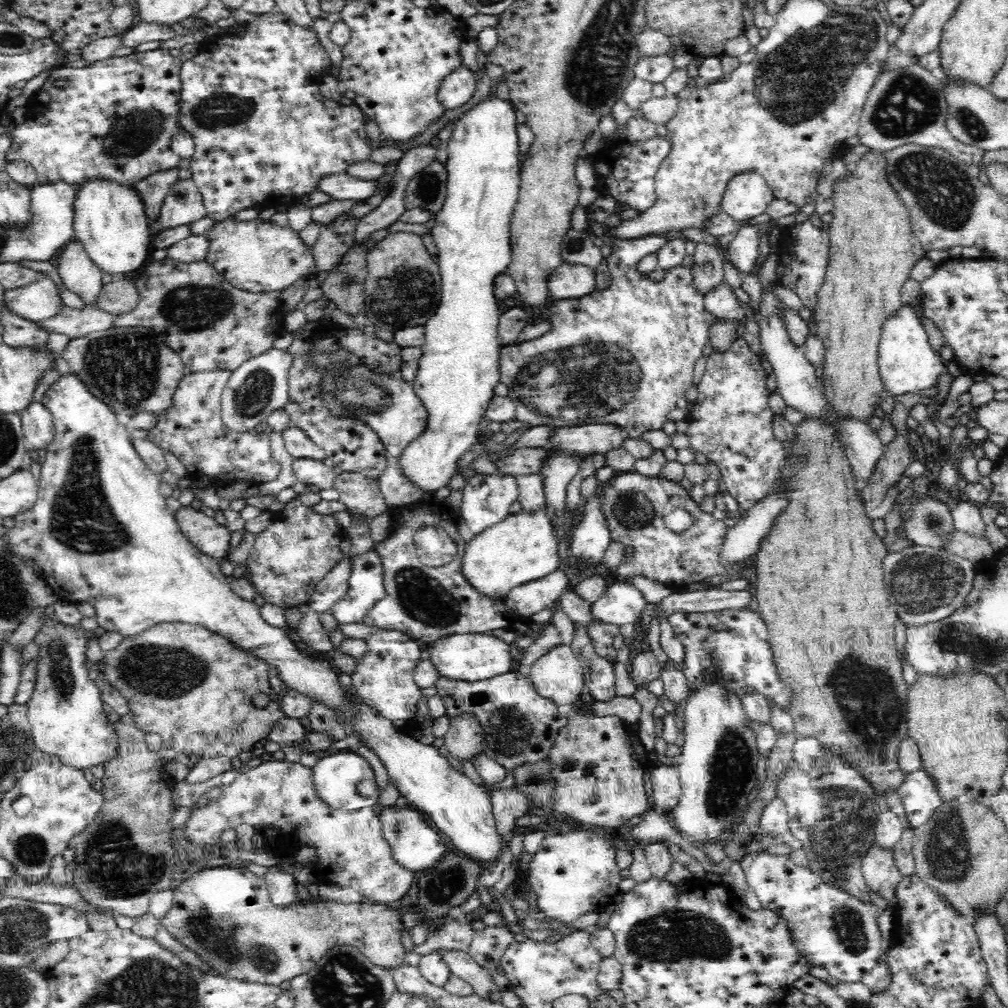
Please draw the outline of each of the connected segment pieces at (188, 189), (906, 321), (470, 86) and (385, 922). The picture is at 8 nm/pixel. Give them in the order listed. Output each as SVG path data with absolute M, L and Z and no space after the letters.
M178 179L168 191L160 216L154 226L158 232L183 225L194 225L202 218L208 217L204 201L196 183L192 179Z
M902 305L884 318L880 326L880 342L877 348L877 364L884 388L892 396L918 394L926 388L936 388L936 382L947 373L946 362L940 353L932 348L922 321L909 305Z
M464 64L444 77L437 98L446 111L462 107L471 100L476 89L475 77L472 70Z
M244 866L209 867L177 882L173 888L173 905L160 919L160 924L186 948L192 949L206 964L210 964L216 975L270 986L278 986L284 980L290 981L308 973L329 948L344 944L357 948L372 964L386 970L393 971L405 963L405 950L400 939L405 928L400 910L367 901L344 904L315 899L304 902L304 906L302 901L276 906L270 900L264 877L255 875Z

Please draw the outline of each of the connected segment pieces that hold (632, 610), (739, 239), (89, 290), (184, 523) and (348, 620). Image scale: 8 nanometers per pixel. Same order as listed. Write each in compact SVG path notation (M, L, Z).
M614 581L606 593L591 604L593 621L622 627L637 624L646 608L644 596L628 582Z
M744 225L736 232L736 236L727 247L729 260L740 273L749 273L756 264L758 246L760 246L759 232L758 225Z
M76 238L68 240L53 259L58 274L66 287L80 296L86 305L96 302L96 296L105 285L103 272L84 251L84 245Z
M183 507L175 512L183 535L197 546L197 551L216 561L227 558L230 547L230 530L220 520L208 516L208 512L192 507Z
M375 549L352 560L348 591L330 610L340 625L364 623L368 610L384 596L384 568Z

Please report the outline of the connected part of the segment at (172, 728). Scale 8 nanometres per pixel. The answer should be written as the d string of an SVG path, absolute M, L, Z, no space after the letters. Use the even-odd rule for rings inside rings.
M164 622L163 624L156 624L148 631L142 632L137 636L125 637L116 648L105 652L103 657L104 670L101 677L105 678L108 684L118 692L124 699L128 700L129 712L132 713L132 718L136 721L136 727L141 731L158 733L163 738L163 746L165 748L173 748L176 753L184 753L187 755L196 754L201 759L209 759L217 756L225 756L231 759L233 756L238 756L240 752L252 750L255 743L262 738L267 738L270 734L272 726L280 718L284 718L284 711L281 709L281 694L276 694L270 686L268 679L268 672L270 667L264 659L256 658L256 655L248 654L248 651L240 650L240 647L232 646L228 640L218 636L214 632L203 628L196 624L187 624L180 622ZM264 693L271 699L266 708L256 708L252 704L252 698L256 694Z

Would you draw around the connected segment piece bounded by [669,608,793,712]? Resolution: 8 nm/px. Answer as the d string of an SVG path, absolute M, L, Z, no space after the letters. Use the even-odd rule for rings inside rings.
M752 608L721 610L707 613L673 612L669 617L675 636L685 646L683 660L684 676L687 678L689 693L700 684L701 673L714 668L723 679L728 690L738 697L756 691L774 705L788 712L793 692L780 682L776 665L772 660L772 647L768 641L768 626L758 611Z

